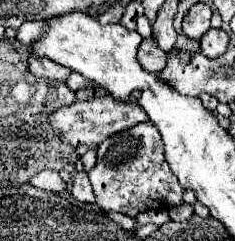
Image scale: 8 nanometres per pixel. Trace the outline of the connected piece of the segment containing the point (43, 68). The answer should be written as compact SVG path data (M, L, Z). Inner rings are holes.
M29 58L29 70L39 76L39 78L45 78L45 80L51 80L51 82L65 82L71 74L69 68L65 66L59 66L51 60L37 60L37 58Z

